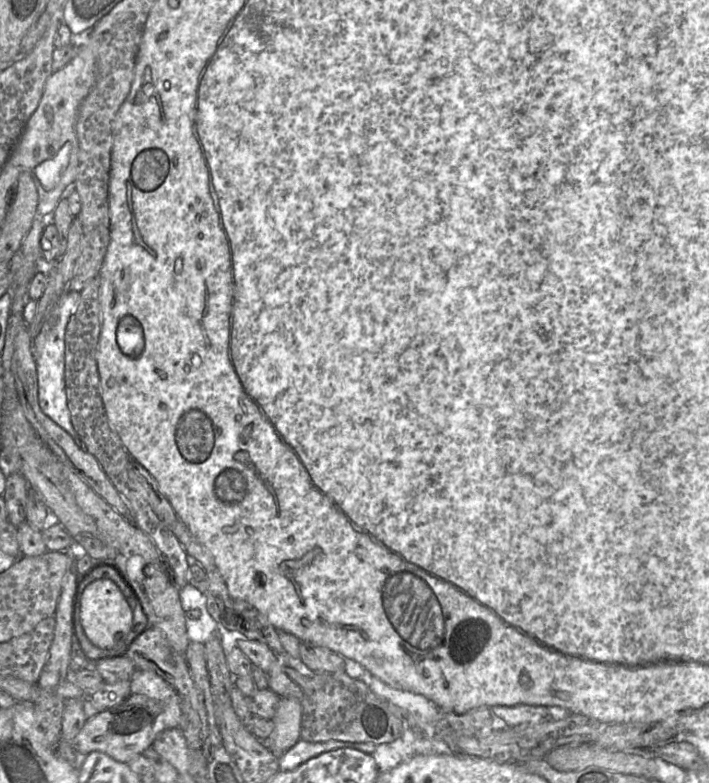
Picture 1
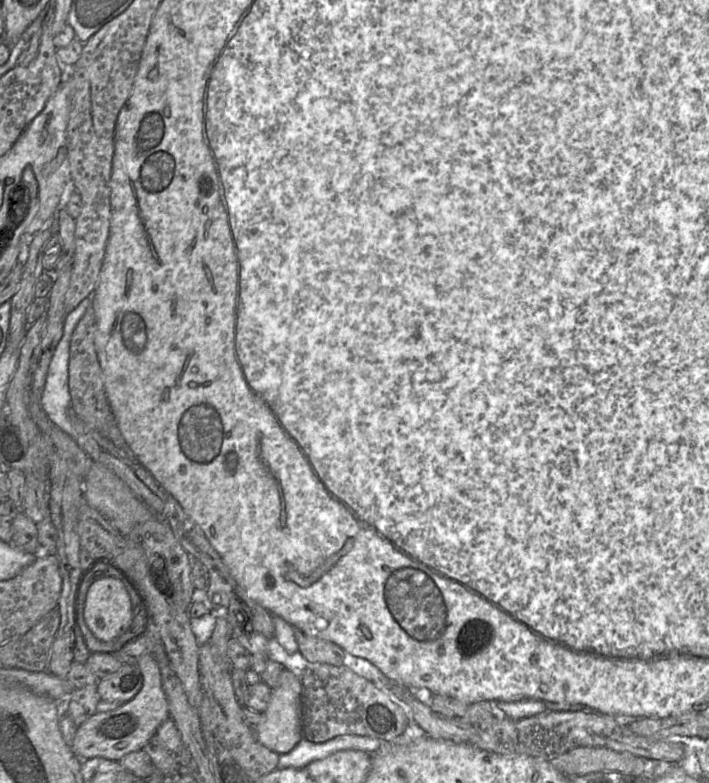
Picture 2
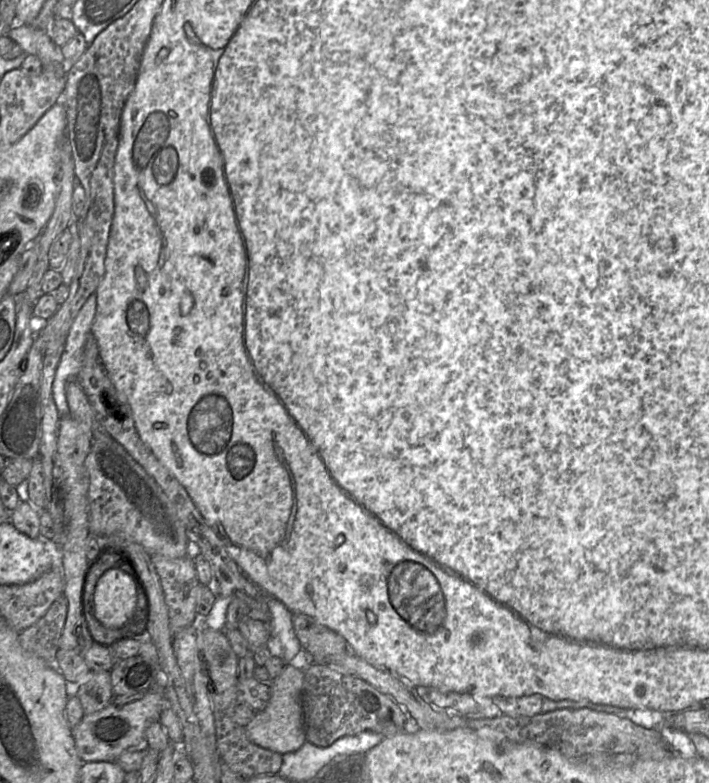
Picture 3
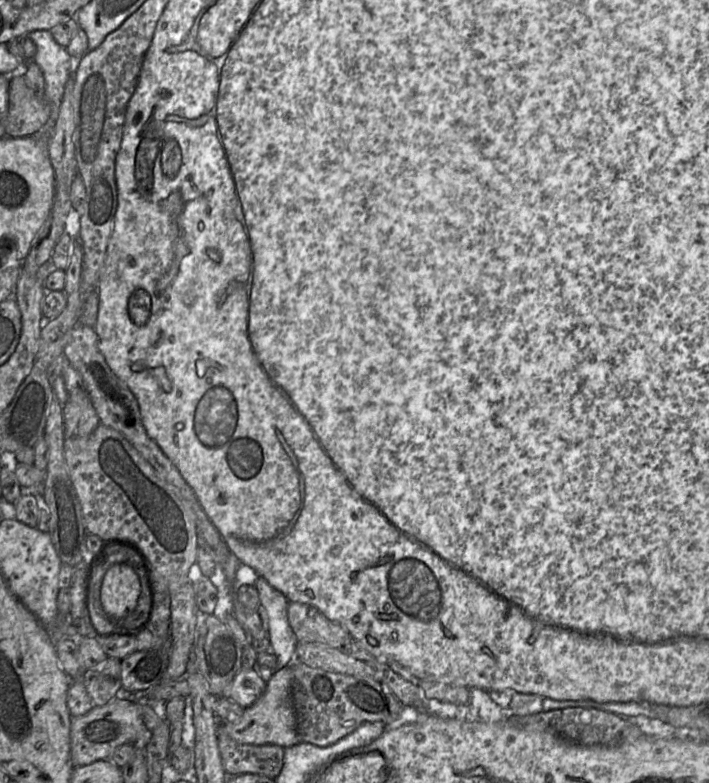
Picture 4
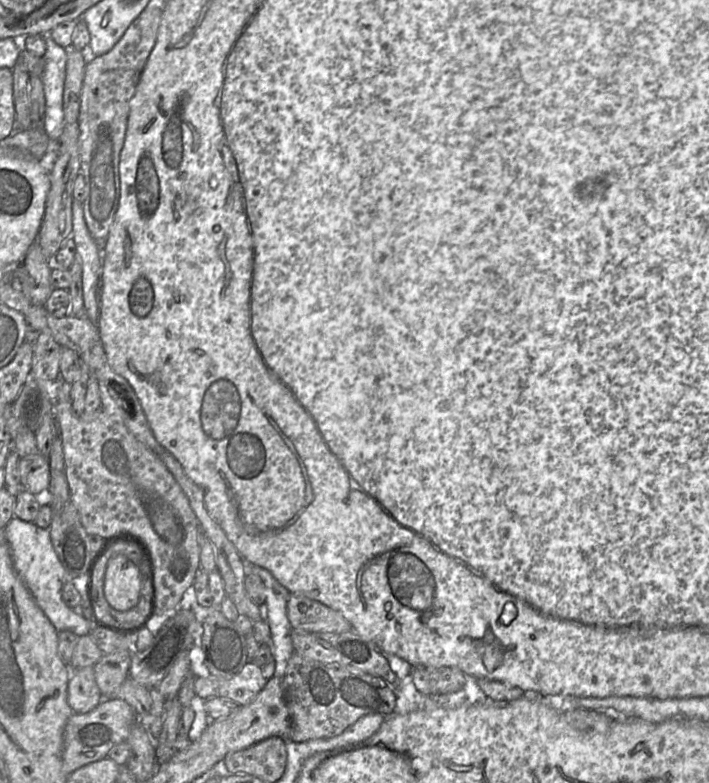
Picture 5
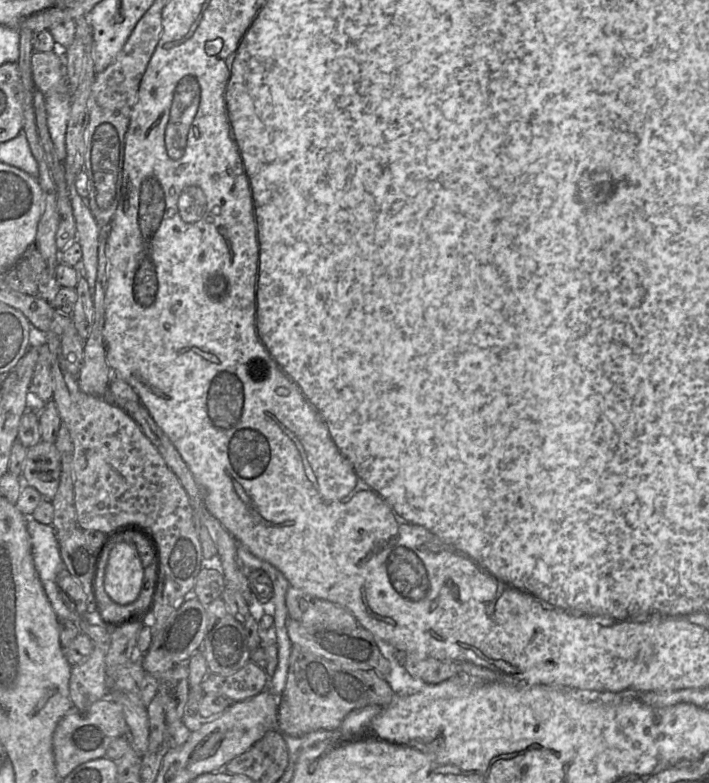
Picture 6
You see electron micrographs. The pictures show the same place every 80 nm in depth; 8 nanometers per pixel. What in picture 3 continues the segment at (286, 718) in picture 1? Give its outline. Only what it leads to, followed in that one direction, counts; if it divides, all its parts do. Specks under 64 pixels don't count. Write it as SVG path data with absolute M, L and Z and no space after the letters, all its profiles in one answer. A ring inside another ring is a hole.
M285 664L281 674L270 682L267 706L257 711L253 720L245 726L246 735L252 743L283 755L299 749L306 742L301 703L303 677L303 671Z

